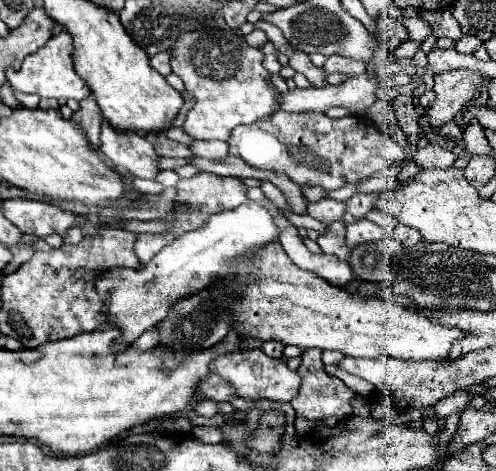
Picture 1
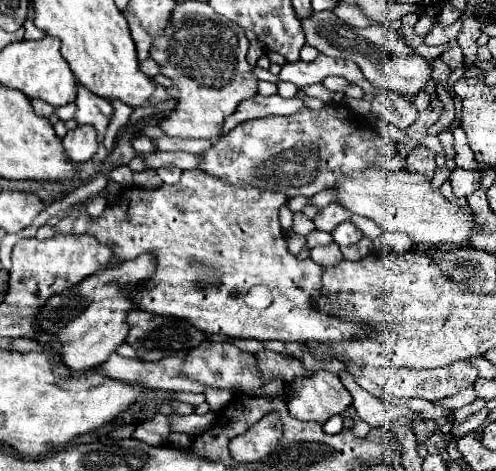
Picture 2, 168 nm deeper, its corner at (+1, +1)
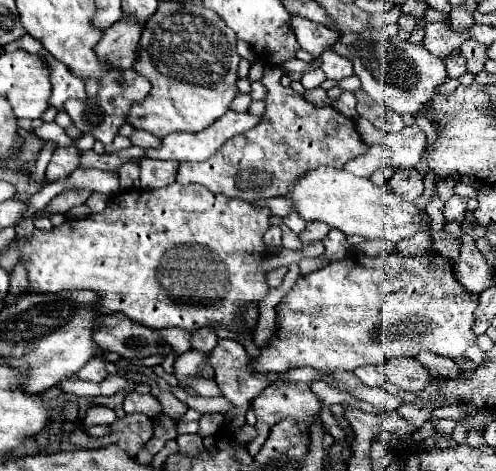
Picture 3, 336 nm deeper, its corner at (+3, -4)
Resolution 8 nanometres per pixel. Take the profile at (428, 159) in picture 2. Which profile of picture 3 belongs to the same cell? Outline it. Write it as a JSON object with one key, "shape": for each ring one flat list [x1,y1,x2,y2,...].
{"shape":[[415,168,399,170,389,182,387,188,393,190,393,194,401,196,407,202,413,202,417,196,423,194,423,174]]}

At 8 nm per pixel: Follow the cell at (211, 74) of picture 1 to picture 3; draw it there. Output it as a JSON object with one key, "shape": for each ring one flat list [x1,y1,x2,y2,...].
{"shape":[[159,2,157,12,143,26,133,64,133,70,145,76,153,88,143,102,133,102,129,110,129,124,163,138,173,132,199,132,221,118,221,114,227,112,229,102,237,96,237,64,241,58,235,44,237,36,215,12,185,2]]}

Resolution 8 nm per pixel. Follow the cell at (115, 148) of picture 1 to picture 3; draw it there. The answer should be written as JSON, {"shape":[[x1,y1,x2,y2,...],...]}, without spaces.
{"shape":[[45,56,45,64,49,68,49,80,53,86,53,94,49,100,51,106,61,110,67,98,79,98,79,100,87,98,83,80,77,78,63,62,59,62,53,56]]}

